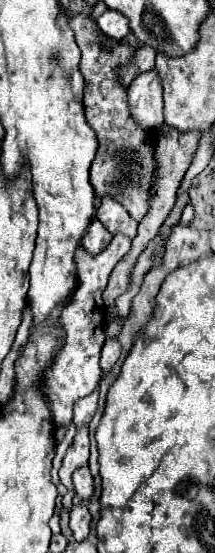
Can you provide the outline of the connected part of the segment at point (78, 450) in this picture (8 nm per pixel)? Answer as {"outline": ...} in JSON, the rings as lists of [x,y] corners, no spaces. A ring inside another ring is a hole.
{"outline":[[[84,424],[82,428],[78,428],[78,432],[74,436],[74,442],[68,446],[68,452],[66,452],[64,460],[62,460],[62,468],[58,472],[62,484],[68,490],[74,488],[72,486],[72,472],[74,472],[74,468],[80,468],[82,464],[88,462],[88,448],[90,448],[90,444],[88,444],[88,426]]]}

